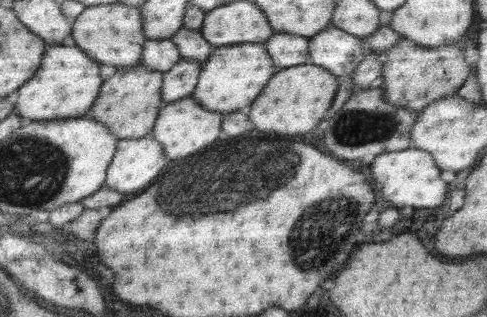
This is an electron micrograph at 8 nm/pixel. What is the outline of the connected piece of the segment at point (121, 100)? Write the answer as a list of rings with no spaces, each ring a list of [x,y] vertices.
[[[142,65],[134,68],[118,69],[114,75],[103,80],[99,96],[86,117],[99,121],[120,140],[136,139],[152,133],[159,111],[164,107],[161,94],[163,73]]]

